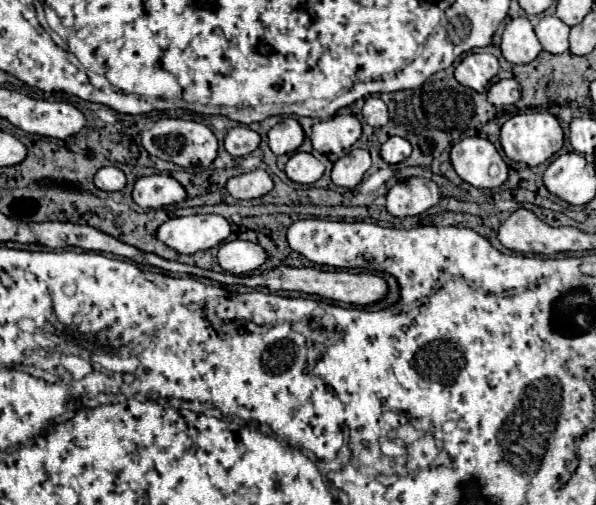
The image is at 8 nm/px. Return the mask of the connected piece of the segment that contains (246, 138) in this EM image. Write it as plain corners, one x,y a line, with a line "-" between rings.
234,126
224,138
224,148
232,156
248,156
260,144
260,136
248,126

